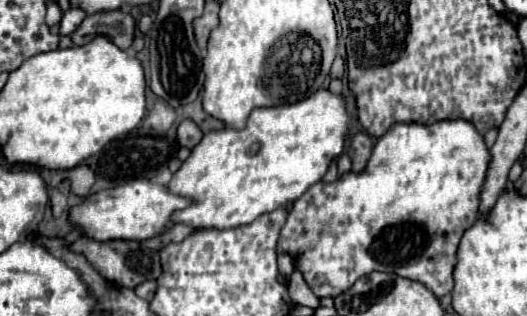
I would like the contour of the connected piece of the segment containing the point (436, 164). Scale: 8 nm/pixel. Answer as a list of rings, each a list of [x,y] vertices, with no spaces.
[[[457,119],[457,121],[439,121],[439,123],[433,123],[429,127],[425,125],[407,125],[407,123],[397,123],[393,125],[373,147],[373,155],[371,159],[367,161],[367,167],[363,169],[363,173],[343,173],[339,175],[337,181],[333,183],[315,183],[313,187],[309,187],[295,203],[293,203],[293,209],[289,211],[289,217],[279,233],[279,241],[277,241],[277,255],[279,253],[287,253],[291,259],[293,259],[293,265],[295,269],[299,269],[305,277],[305,283],[313,289],[313,293],[317,293],[317,297],[337,297],[339,293],[343,293],[345,289],[349,289],[359,277],[363,275],[369,275],[373,271],[385,271],[385,273],[397,273],[399,277],[407,277],[407,279],[413,279],[413,281],[419,281],[423,283],[429,291],[433,291],[435,297],[443,297],[447,295],[455,281],[453,281],[453,271],[455,271],[455,265],[457,265],[457,247],[459,247],[459,241],[463,237],[463,233],[477,221],[479,217],[479,195],[481,195],[481,187],[483,187],[483,181],[485,181],[485,171],[489,167],[489,161],[491,161],[491,155],[489,155],[489,149],[485,147],[485,141],[483,137],[477,133],[477,129],[469,123],[469,121],[463,121],[463,119]]]

